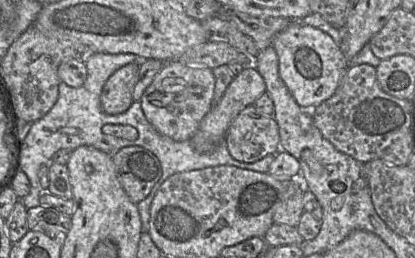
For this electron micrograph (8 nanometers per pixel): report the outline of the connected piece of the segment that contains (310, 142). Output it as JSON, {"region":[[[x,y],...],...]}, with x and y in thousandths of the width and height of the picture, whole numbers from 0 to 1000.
{"region":[[[655,174],[627,202],[619,252],[619,271],[636,306],[641,329],[641,360],[653,376],[660,399],[663,438],[658,453],[667,469],[672,492],[675,574],[701,601],[711,601],[716,612],[725,601],[730,624],[735,620],[728,612],[728,589],[735,578],[745,578],[757,593],[761,624],[776,632],[783,651],[793,636],[807,640],[810,655],[817,659],[817,686],[812,702],[800,713],[800,729],[817,748],[829,740],[829,760],[839,764],[848,795],[848,721],[855,702],[870,686],[870,636],[877,632],[867,632],[848,605],[810,578],[798,550],[781,535],[771,504],[759,488],[752,446],[745,442],[740,422],[733,422],[711,391],[672,291],[670,217]]]}

